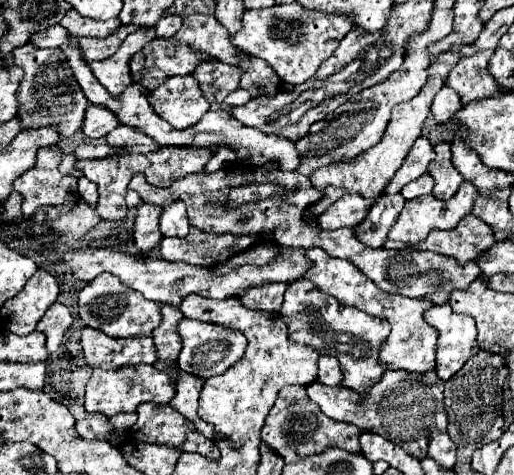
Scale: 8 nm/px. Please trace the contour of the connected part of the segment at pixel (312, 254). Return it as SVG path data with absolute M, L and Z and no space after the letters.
M309 249L307 251L313 267L303 275L305 279L311 279L317 289L321 289L323 293L327 295L333 295L339 303L343 305L351 305L351 307L357 307L369 315L377 315L381 319L387 319L391 323L391 335L387 337L387 343L381 347L381 361L391 367L391 369L405 369L405 371L413 371L413 373L427 373L427 371L433 371L435 369L435 343L437 343L437 329L431 327L425 319L423 319L423 313L433 305L429 303L429 299L409 299L409 297L401 297L401 295L391 295L391 293L385 293L381 291L371 279L367 279L351 261L343 261L343 259L333 259L329 255L325 255L325 251L321 249Z

